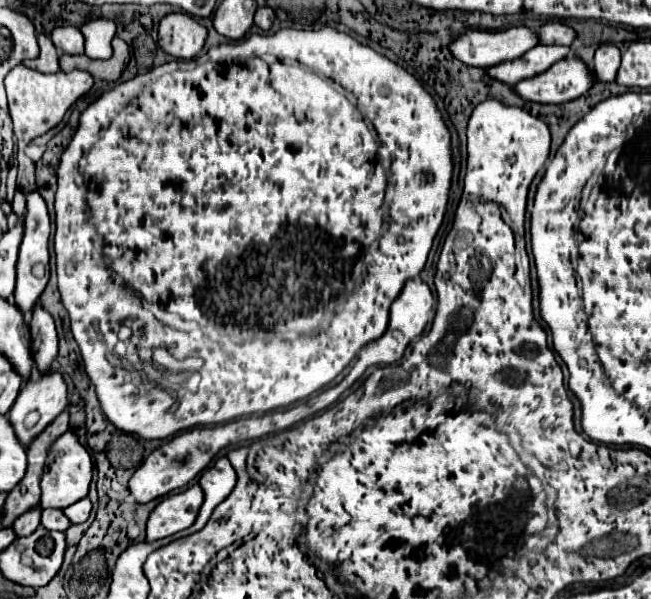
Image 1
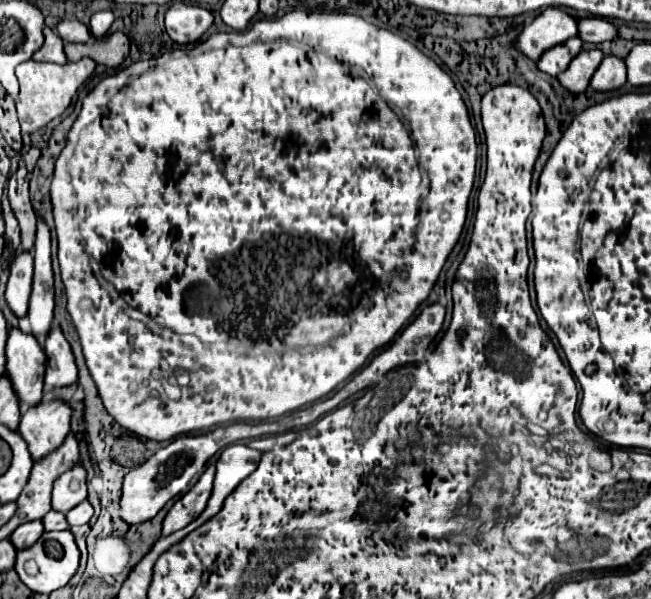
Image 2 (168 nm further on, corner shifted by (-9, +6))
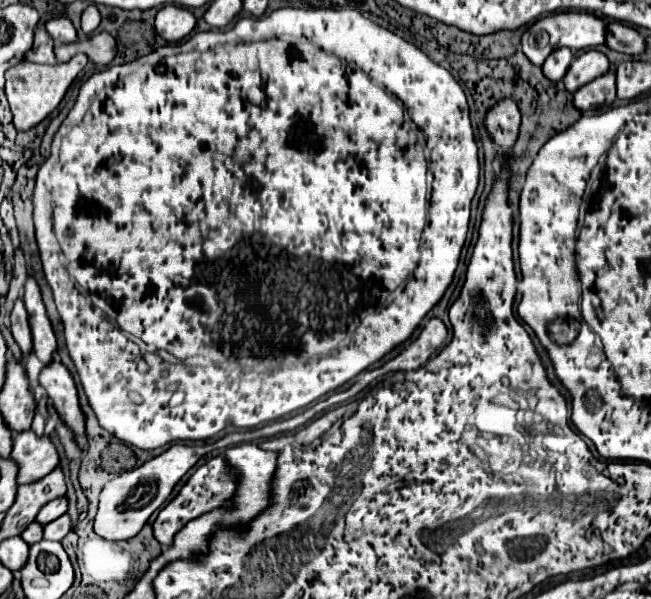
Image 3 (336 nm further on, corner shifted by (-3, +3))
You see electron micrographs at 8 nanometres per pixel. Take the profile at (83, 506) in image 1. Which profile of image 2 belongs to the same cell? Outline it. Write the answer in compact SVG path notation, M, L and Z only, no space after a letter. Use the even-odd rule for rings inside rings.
M86 499L86 501L82 501L80 505L76 505L74 509L70 509L70 511L66 513L70 527L86 525L86 523L90 521L90 517L92 517L92 515L94 515L94 509L92 509L92 505L90 505L90 501L88 501L88 499Z

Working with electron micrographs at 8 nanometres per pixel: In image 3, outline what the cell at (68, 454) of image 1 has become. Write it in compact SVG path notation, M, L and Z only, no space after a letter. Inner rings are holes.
M66 498L52 500L50 504L46 504L46 506L44 506L44 508L38 512L38 516L36 516L36 522L38 522L38 524L42 524L42 526L46 526L48 522L52 522L52 520L60 518L60 516L66 512L66 506L68 506Z

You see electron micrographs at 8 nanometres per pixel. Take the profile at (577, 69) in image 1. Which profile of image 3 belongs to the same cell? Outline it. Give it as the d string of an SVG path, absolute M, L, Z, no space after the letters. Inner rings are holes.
M586 50L578 54L564 76L568 92L576 92L580 86L604 76L610 70L608 58L598 50Z

